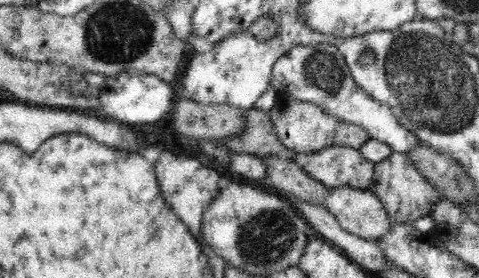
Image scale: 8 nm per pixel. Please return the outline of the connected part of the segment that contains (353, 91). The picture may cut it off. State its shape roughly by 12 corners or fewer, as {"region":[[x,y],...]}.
{"region":[[332,44],[291,48],[270,87],[409,154],[421,142]]}

